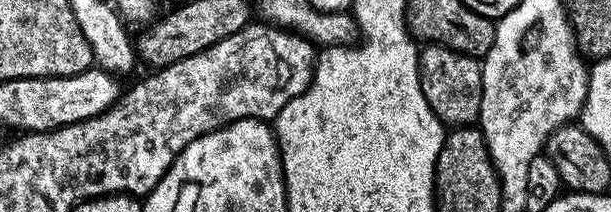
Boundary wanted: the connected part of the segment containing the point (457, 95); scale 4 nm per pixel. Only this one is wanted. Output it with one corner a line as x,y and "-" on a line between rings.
425,44
417,56
417,70
421,74
421,87
423,96
427,96
427,104
431,104
438,120
446,127
471,126
480,119
483,76
478,59
440,44

